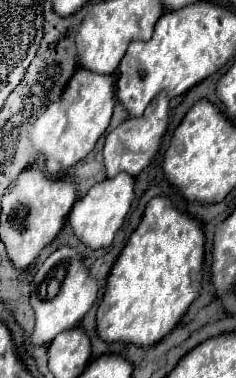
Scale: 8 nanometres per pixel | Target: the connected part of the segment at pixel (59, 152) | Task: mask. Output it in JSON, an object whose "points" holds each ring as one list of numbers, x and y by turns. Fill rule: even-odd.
{"points":[[79,67,75,75,69,79,59,101,51,103,31,125,29,139,33,147,47,159,47,167,49,159,57,159,61,169,73,167,93,151,99,137,105,133,113,115,113,107,115,79,111,75,99,75]]}

